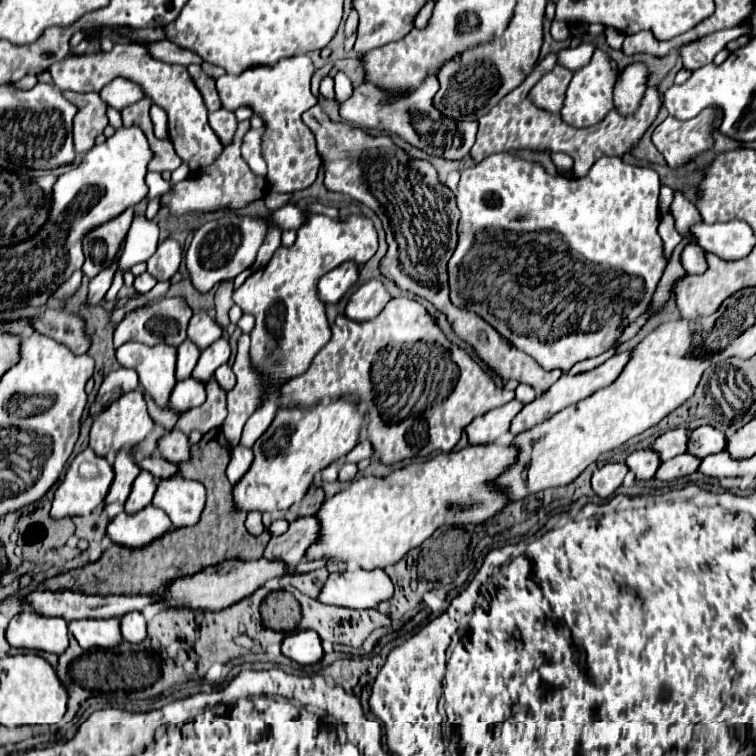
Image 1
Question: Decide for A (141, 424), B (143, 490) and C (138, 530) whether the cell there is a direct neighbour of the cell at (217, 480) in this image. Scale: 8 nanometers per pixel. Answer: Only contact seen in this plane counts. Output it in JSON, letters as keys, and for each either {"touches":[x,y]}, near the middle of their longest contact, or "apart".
{"A":"apart","B":"apart","C":{"touches":[141,548]}}

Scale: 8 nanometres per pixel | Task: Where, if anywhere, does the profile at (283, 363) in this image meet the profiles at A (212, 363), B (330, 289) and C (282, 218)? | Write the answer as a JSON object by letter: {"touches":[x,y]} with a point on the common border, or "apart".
{"A":"apart","B":{"touches":[328,272]},"C":{"touches":[305,223]}}

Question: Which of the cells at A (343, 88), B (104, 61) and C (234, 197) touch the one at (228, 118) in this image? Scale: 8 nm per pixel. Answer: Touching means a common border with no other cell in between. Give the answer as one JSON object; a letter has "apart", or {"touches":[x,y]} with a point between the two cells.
{"A":"apart","B":{"touches":[213,131]},"C":{"touches":[233,135]}}

